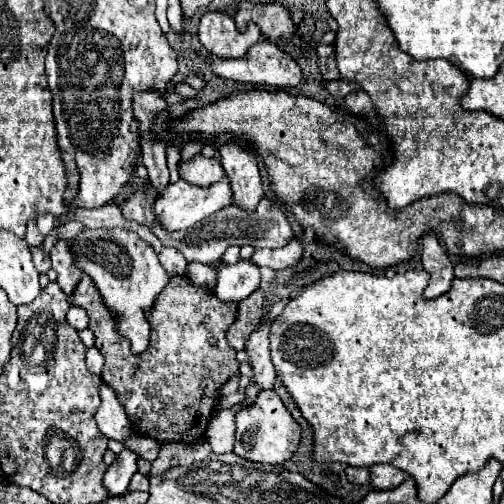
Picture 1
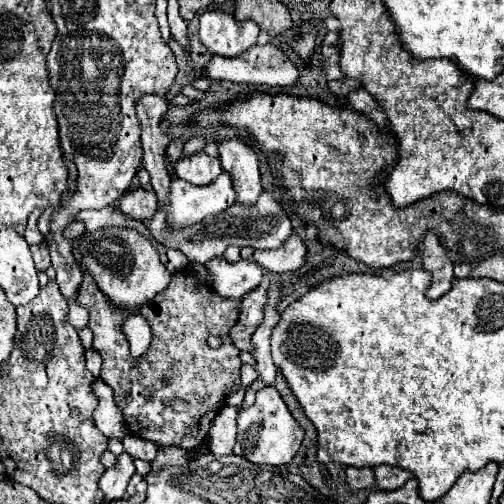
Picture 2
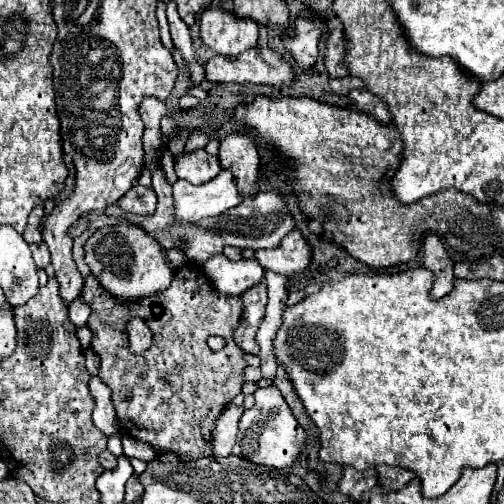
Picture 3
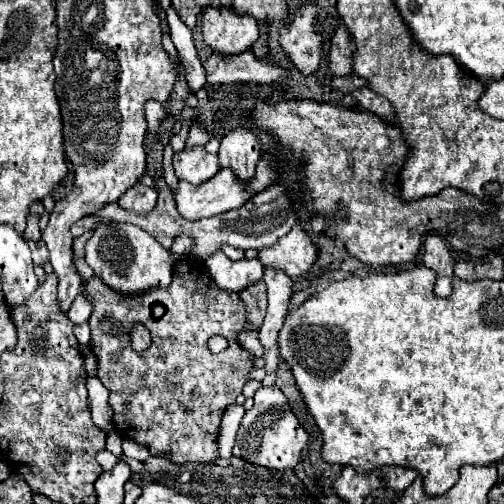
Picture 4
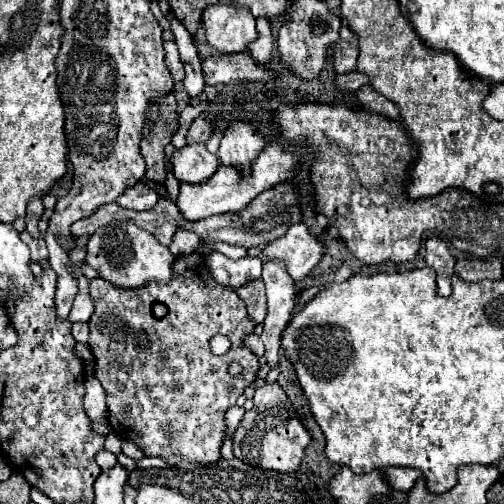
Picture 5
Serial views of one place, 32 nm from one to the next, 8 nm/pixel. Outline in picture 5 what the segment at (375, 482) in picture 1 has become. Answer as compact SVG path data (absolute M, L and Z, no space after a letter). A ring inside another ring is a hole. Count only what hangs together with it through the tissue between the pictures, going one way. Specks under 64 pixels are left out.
M390 466L384 470L384 478L388 482L388 486L392 490L400 490L400 492L408 492L414 482L420 478L420 472L414 470L414 468L396 468L396 466Z

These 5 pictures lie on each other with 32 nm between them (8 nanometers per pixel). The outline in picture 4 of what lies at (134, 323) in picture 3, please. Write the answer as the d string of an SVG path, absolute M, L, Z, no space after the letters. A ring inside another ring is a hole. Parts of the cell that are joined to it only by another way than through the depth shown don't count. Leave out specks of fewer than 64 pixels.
M142 324L132 326L130 338L132 338L132 348L136 352L144 352L144 348L148 348L148 344L150 344L150 332Z

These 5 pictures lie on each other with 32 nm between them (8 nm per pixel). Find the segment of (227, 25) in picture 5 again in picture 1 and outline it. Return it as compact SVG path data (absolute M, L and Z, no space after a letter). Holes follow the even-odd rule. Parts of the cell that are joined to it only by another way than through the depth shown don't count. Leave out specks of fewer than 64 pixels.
M208 12L200 18L198 38L212 56L240 58L246 56L248 48L258 42L260 30L258 26L248 24L246 32L238 32L230 16L222 12Z

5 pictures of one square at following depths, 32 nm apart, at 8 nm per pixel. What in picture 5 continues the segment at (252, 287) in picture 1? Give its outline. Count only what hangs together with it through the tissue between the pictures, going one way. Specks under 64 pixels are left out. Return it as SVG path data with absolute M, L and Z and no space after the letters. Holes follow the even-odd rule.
M212 252L206 258L206 264L216 282L234 290L262 276L262 262L258 258L230 260L222 252Z

